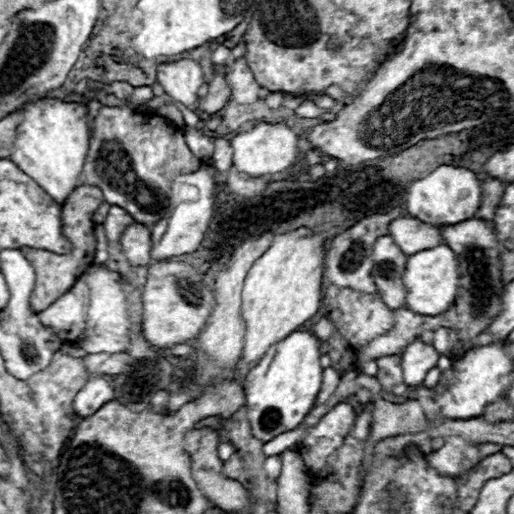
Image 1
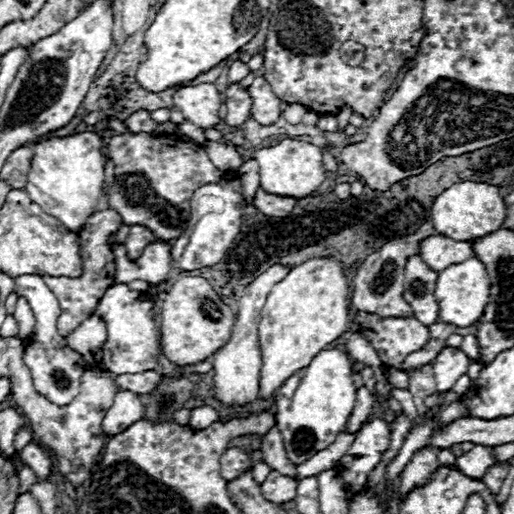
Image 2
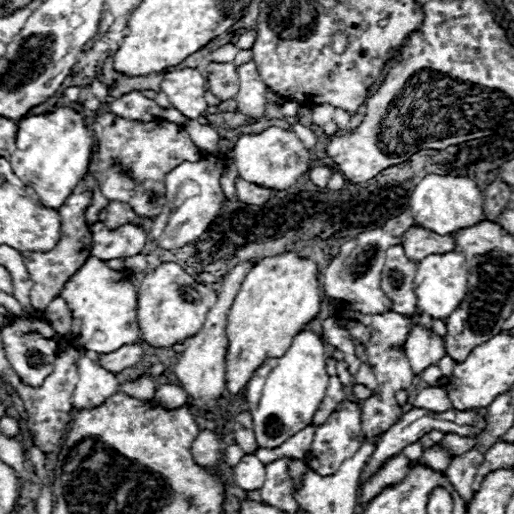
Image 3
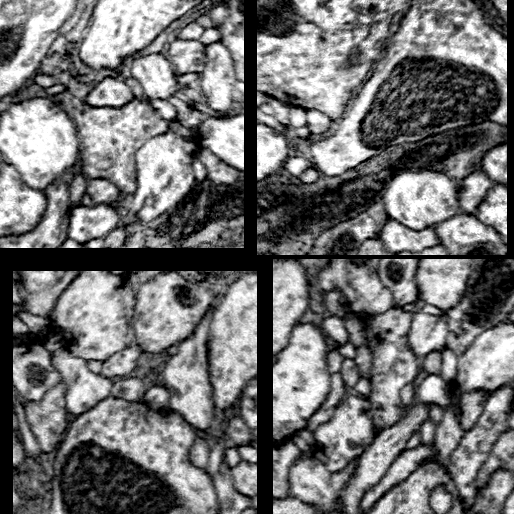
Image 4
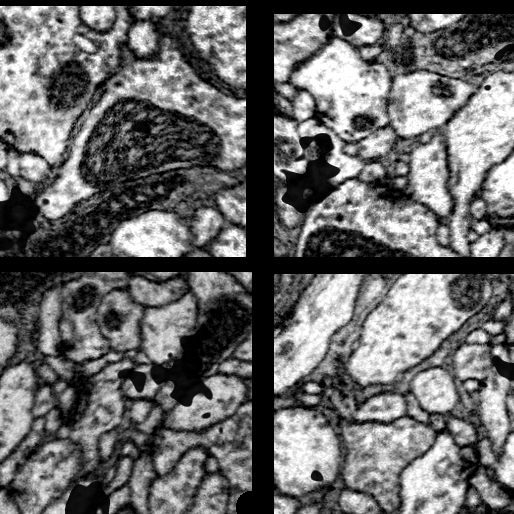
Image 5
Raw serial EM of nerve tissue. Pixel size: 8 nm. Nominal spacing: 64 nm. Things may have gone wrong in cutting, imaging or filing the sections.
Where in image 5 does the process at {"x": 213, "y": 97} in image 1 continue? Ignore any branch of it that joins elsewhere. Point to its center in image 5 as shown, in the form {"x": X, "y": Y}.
{"x": 470, "y": 362}

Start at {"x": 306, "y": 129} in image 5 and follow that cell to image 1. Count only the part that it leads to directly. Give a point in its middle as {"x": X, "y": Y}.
{"x": 93, "y": 398}

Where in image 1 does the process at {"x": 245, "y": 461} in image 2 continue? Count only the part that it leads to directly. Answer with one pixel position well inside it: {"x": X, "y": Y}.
{"x": 192, "y": 439}

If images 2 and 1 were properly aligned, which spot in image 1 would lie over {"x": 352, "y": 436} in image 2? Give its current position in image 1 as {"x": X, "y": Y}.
{"x": 316, "y": 418}

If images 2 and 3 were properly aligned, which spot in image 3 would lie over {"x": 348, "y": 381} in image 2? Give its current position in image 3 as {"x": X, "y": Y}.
{"x": 320, "y": 367}

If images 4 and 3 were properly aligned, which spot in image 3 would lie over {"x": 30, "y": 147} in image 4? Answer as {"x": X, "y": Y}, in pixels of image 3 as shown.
{"x": 49, "y": 165}

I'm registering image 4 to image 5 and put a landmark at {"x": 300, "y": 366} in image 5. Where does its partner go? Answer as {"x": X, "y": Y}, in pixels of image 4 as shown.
{"x": 28, "y": 59}

